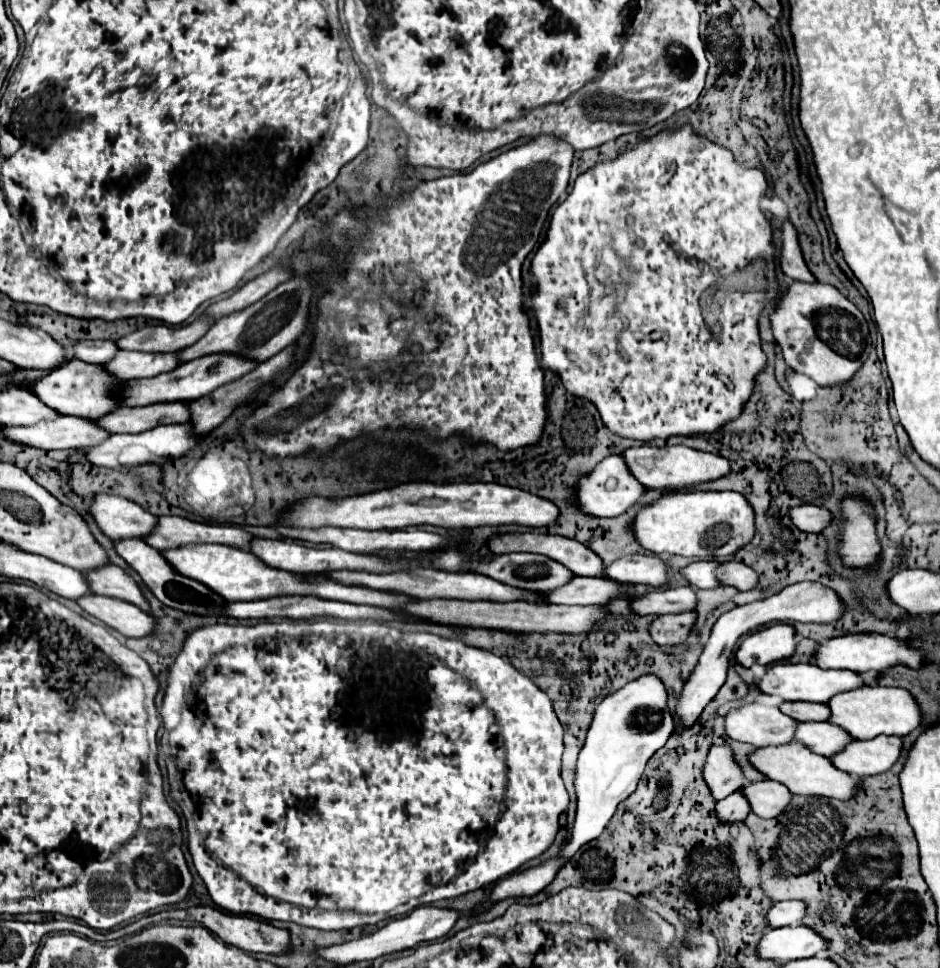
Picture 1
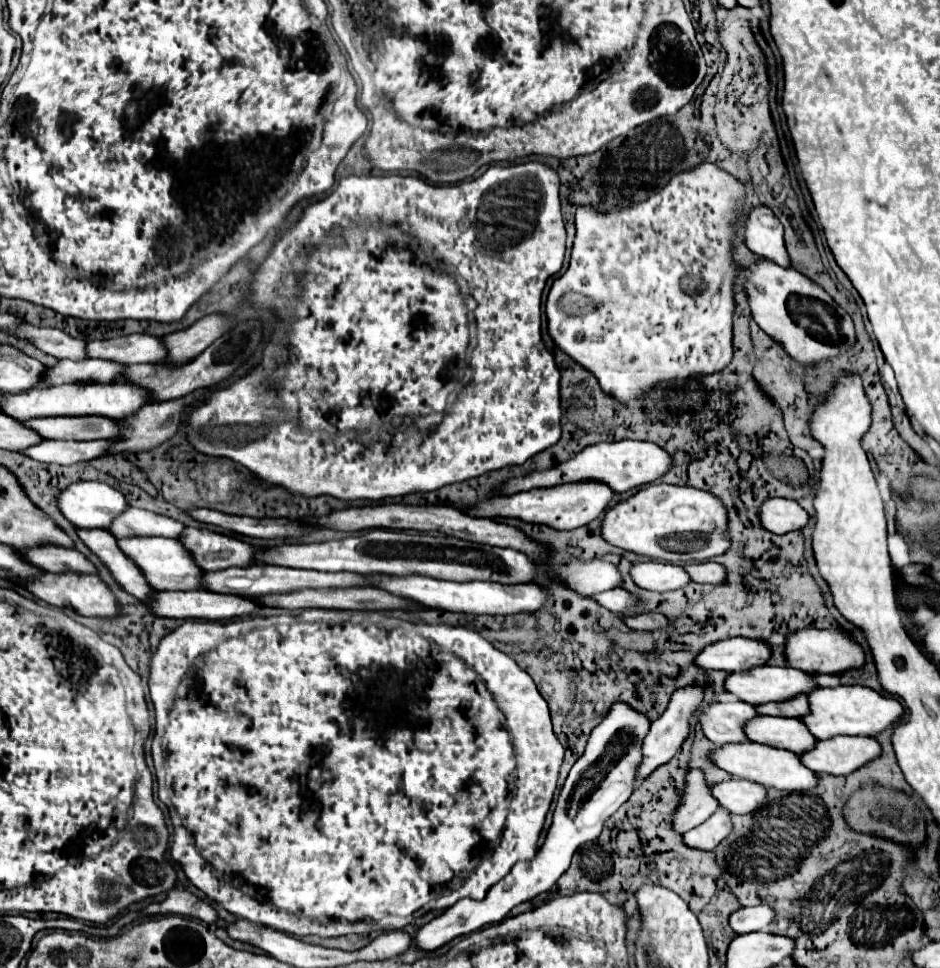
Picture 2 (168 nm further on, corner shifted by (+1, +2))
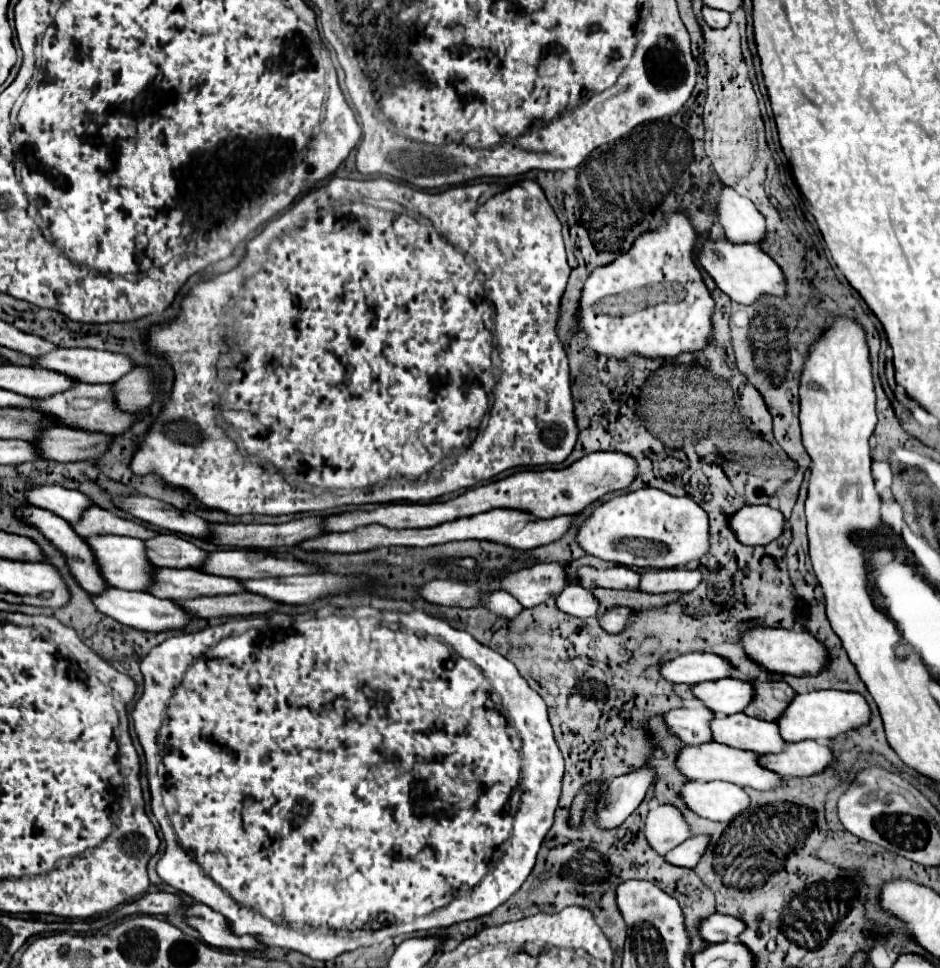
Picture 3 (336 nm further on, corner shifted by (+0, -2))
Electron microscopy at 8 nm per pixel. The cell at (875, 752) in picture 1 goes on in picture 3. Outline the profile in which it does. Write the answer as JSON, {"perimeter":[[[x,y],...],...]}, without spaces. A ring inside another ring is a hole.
{"perimeter":[[[802,740],[789,743],[780,754],[760,756],[760,764],[772,768],[780,776],[814,776],[824,772],[834,760],[834,750],[828,744]]]}

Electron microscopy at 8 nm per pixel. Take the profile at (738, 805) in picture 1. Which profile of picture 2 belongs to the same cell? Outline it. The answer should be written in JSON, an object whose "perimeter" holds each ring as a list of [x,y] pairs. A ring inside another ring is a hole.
{"perimeter":[[[721,808],[713,816],[709,816],[699,828],[693,828],[691,832],[687,832],[683,836],[683,842],[689,848],[709,852],[719,842],[723,842],[729,834],[731,834],[731,820],[729,820],[729,814],[723,812]]]}

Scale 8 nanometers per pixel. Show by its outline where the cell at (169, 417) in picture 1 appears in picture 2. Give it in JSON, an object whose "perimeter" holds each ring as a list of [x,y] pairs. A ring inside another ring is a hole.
{"perimeter":[[[51,416],[25,420],[23,426],[41,438],[57,440],[101,440],[111,438],[117,432],[115,420],[103,416]]]}

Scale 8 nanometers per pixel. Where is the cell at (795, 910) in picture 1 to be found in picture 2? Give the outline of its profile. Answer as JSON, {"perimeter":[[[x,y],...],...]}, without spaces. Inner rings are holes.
{"perimeter":[[[767,906],[739,908],[729,916],[729,926],[735,934],[747,934],[757,930],[767,930],[773,920],[773,912]]]}

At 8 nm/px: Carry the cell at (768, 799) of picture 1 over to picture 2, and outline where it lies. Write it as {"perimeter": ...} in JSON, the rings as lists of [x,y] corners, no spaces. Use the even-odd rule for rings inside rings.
{"perimeter":[[[725,780],[711,788],[711,796],[729,814],[751,814],[763,804],[765,788],[749,780]]]}

